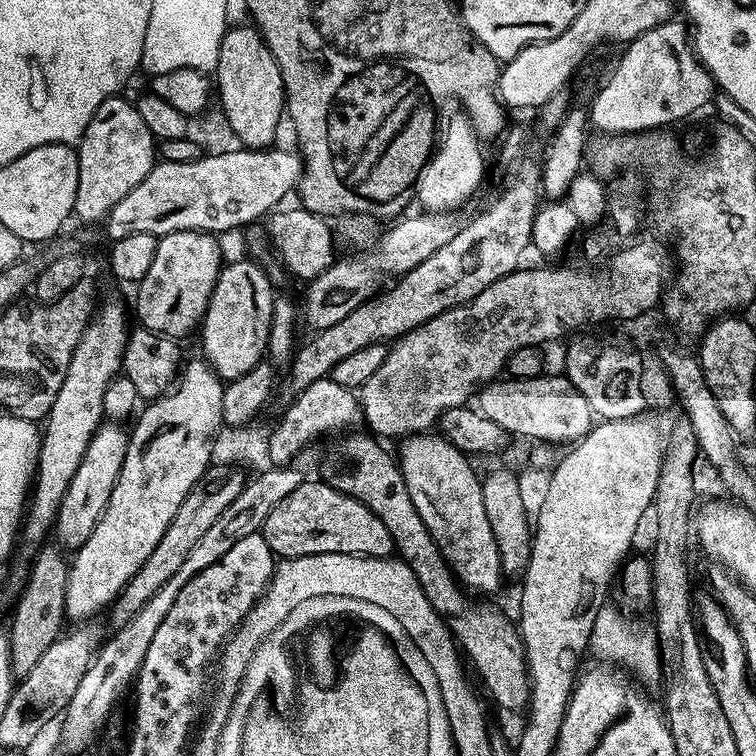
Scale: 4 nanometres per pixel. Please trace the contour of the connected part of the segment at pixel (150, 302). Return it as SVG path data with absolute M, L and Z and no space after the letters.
M175 232L159 237L150 270L138 281L136 316L143 327L163 336L181 338L203 321L208 299L220 277L222 259L215 235L206 232Z

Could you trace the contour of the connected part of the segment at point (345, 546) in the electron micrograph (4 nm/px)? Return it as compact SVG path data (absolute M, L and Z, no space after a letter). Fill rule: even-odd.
M301 482L289 496L282 498L282 502L278 502L278 506L274 506L274 510L270 510L262 529L262 535L272 553L280 558L313 556L314 554L350 554L351 556L378 556L381 558L393 555L394 545L386 526L382 526L382 522L366 505L352 496L334 490L328 484L315 483Z

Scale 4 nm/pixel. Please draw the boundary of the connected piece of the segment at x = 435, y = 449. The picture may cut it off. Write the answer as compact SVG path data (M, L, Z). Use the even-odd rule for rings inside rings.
M413 434L399 441L400 456L398 463L404 479L406 490L410 494L410 502L414 502L414 510L418 510L418 518L426 526L432 536L444 562L451 569L453 576L465 589L473 588L476 592L492 592L502 580L498 548L491 533L490 522L486 518L483 506L481 477L476 477L474 469L468 465L469 457L451 443L443 435Z

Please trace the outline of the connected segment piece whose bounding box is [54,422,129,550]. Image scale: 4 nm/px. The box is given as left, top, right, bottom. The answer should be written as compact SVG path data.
M116 422L101 423L90 438L90 444L86 446L86 452L82 454L82 460L78 462L74 476L70 478L70 486L66 486L66 494L60 503L54 525L57 540L55 543L61 549L81 548L86 538L90 538L98 518L104 513L106 502L110 498L110 490L118 478L118 470L122 468L122 462L126 458L129 433L125 429L123 432L120 428L123 427Z

